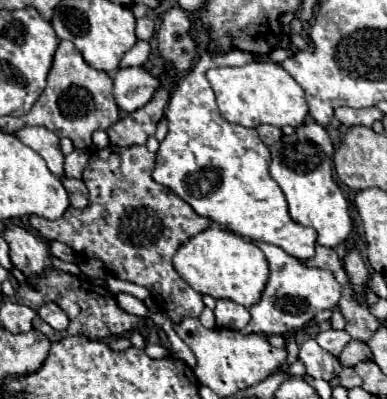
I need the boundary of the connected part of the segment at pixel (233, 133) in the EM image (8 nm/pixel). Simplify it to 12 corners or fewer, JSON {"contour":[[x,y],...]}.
{"contour":[[202,53],[164,111],[154,181],[228,231],[306,261],[256,129],[228,123]]}

